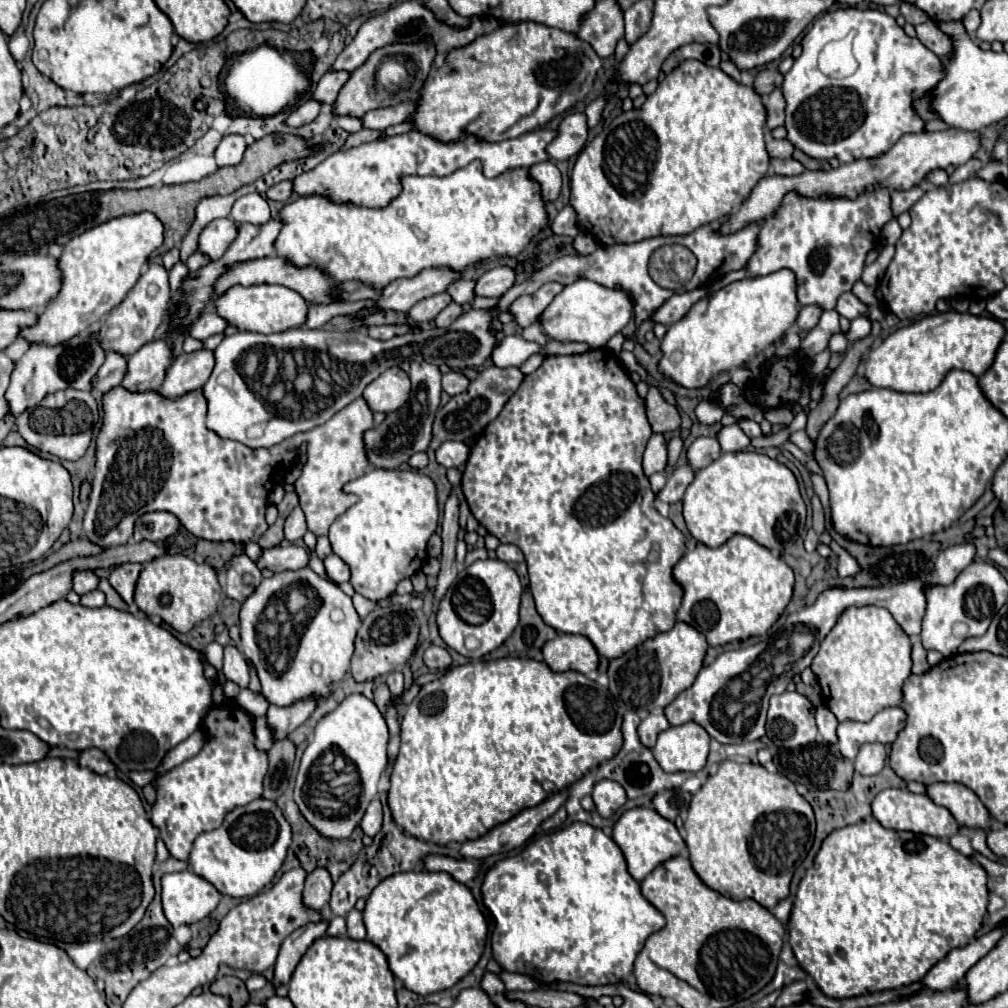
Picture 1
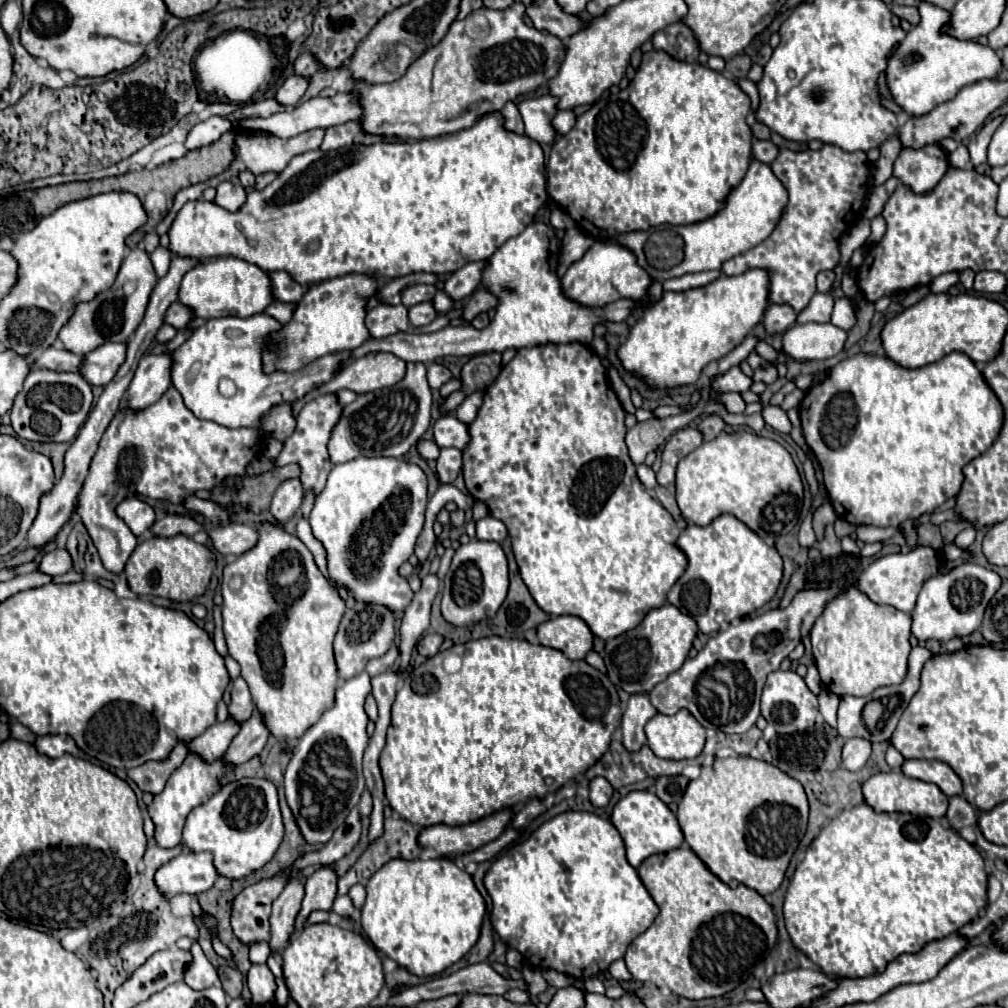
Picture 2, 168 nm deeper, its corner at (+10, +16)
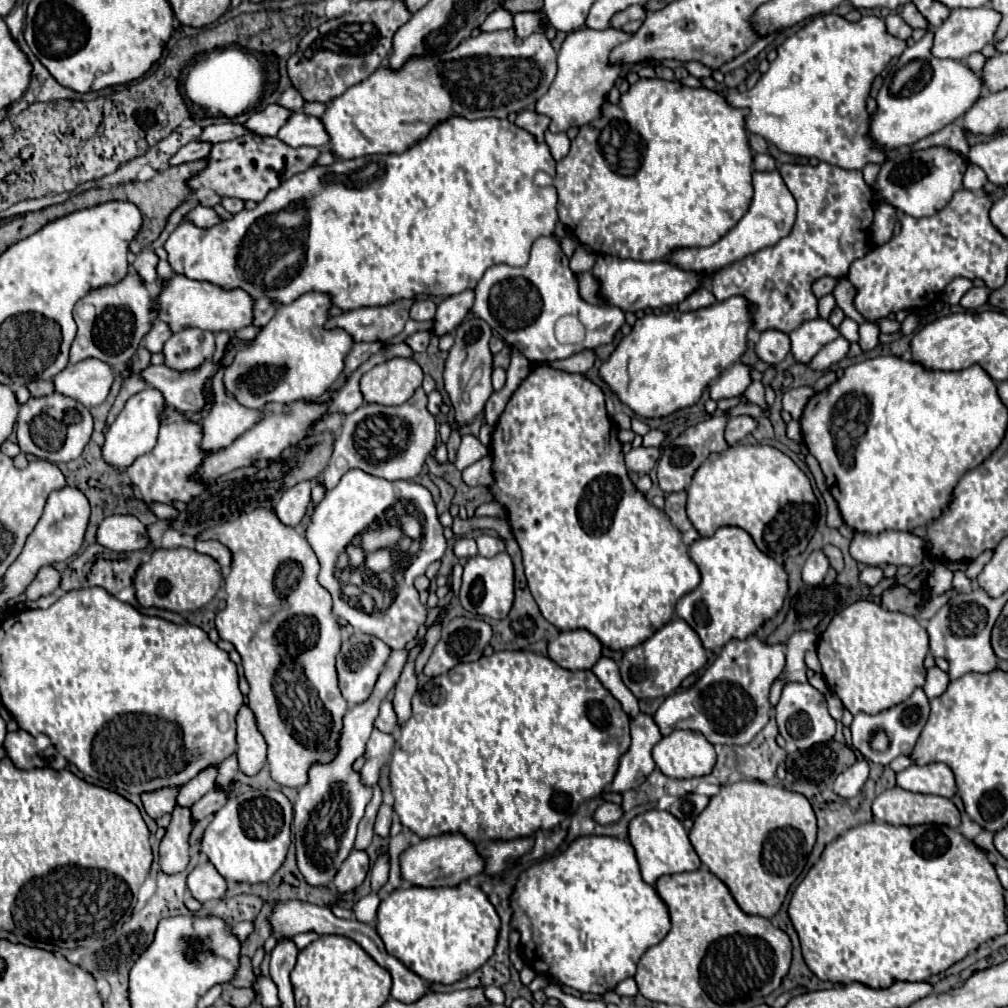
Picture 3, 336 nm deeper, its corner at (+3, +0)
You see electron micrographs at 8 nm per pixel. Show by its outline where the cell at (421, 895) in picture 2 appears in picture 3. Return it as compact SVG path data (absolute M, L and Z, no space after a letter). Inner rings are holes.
M468 880L456 886L444 888L424 888L424 886L404 886L390 892L386 900L378 906L376 932L382 938L386 952L398 958L406 968L418 974L428 984L454 984L464 976L476 972L492 954L500 930L500 918L490 904L488 896Z

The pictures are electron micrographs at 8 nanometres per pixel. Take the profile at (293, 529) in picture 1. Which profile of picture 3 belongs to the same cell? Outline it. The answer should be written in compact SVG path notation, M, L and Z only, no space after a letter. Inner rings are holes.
M300 482L294 488L286 490L274 508L278 520L286 526L298 526L310 504L310 482Z

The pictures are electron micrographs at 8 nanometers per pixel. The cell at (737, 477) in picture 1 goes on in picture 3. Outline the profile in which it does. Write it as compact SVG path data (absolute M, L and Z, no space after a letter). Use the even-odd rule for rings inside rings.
M736 444L726 448L726 452L710 454L694 472L686 492L688 492L688 504L686 504L688 518L702 536L712 536L722 526L738 526L746 530L756 542L756 546L764 554L774 558L778 564L782 564L786 558L794 558L802 554L816 530L818 500L812 492L810 480L794 464L792 458L788 458L786 454L782 454L772 446Z

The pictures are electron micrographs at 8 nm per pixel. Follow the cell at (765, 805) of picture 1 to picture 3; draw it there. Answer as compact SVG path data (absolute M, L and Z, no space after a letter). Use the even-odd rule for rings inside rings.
M742 780L720 786L720 792L710 798L708 806L694 820L694 826L690 830L690 842L696 854L700 856L700 862L706 864L710 872L716 874L728 886L734 900L746 914L772 918L780 910L792 882L800 876L806 858L812 852L812 846L816 842L816 816L806 796L798 792L780 786L768 786L758 780L752 782Z

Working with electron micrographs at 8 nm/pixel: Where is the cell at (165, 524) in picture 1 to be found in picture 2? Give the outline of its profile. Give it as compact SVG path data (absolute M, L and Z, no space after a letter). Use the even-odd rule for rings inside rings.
M127 498L123 500L117 508L115 508L117 516L131 528L131 532L135 536L145 534L153 522L155 522L155 512L149 504L137 500L137 498Z

